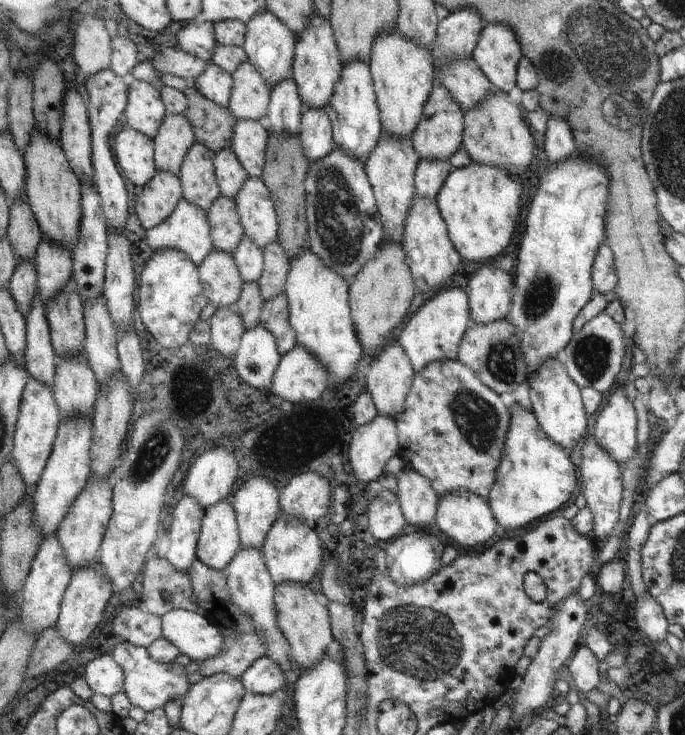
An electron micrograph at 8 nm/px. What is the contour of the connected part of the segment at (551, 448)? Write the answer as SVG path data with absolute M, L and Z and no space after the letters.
M516 402L509 409L512 414L512 422L505 443L504 458L497 469L496 483L490 492L488 501L502 528L519 530L519 528L525 528L527 524L533 524L535 520L541 520L541 518L557 512L559 508L563 508L563 504L567 504L573 498L579 482L577 482L575 466L573 466L571 458L565 454L567 450L550 439L533 410L523 408Z

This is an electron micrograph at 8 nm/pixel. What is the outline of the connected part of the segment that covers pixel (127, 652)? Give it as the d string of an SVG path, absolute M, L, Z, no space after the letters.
M122 641L112 650L113 658L121 665L125 675L124 692L131 702L143 708L145 712L155 710L171 702L171 698L180 698L188 694L191 684L187 680L184 666L174 663L161 663L153 658L149 649Z

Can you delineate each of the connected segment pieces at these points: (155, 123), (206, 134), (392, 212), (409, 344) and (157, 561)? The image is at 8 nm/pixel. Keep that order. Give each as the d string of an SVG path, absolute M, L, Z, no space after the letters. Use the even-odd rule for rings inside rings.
M132 80L128 88L128 105L125 112L127 123L137 132L154 139L167 118L168 110L161 90L148 81Z
M193 84L184 93L188 98L188 110L184 115L193 125L197 140L216 153L224 148L232 148L234 128L238 121L235 113L206 97Z
M384 128L379 144L365 162L365 170L376 193L376 201L384 220L384 232L387 234L385 241L399 241L403 244L404 226L417 194L415 178L421 159L412 138L391 134Z
M452 287L433 295L415 311L404 326L398 341L405 347L418 373L431 363L447 359L457 360L462 340L472 322L472 308L467 289Z
M152 553L142 572L140 605L148 613L163 617L173 608L202 614L191 577L175 568L165 556Z

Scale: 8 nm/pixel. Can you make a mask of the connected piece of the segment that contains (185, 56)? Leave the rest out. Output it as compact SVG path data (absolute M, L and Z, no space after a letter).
M175 46L155 54L151 64L159 71L193 82L205 72L205 69L209 65L213 65L214 62L212 60L209 62L204 61Z

